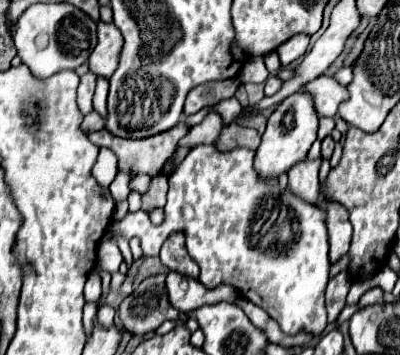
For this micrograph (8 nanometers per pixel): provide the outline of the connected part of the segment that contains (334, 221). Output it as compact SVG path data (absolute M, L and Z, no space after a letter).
M319 201L323 209L327 209L327 229L329 229L329 259L335 263L339 257L343 257L349 251L351 243L351 223L347 219L347 209L339 203L327 203Z

